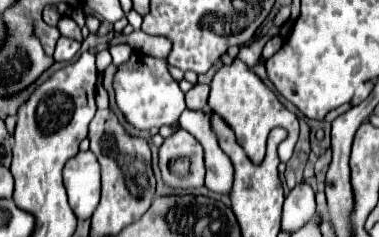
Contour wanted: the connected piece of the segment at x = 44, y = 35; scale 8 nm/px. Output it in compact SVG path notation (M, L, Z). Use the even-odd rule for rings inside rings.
M38 19L38 21L34 23L34 35L36 35L38 41L42 43L44 53L52 57L54 47L56 47L56 41L58 41L58 37L60 37L58 29L56 29L56 27L50 27L50 25L46 25L42 19Z

